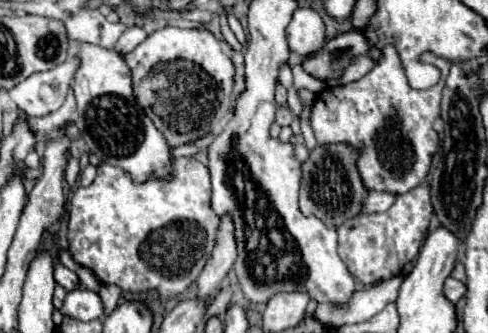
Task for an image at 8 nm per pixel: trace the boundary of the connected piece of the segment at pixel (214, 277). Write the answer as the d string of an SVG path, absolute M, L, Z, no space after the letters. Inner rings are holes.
M223 214L219 216L215 248L197 280L197 286L199 286L197 296L211 296L225 280L235 258L237 258L237 246L235 246L233 218L229 214Z

